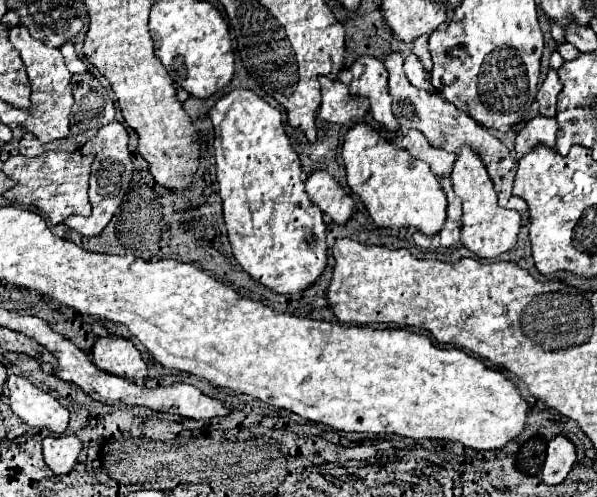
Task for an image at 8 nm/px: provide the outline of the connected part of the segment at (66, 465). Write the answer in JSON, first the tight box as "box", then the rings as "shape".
{"box":[43,435,83,473],"shape":[[[49,435],[43,439],[43,459],[53,473],[69,473],[75,465],[83,443],[77,435]]]}

